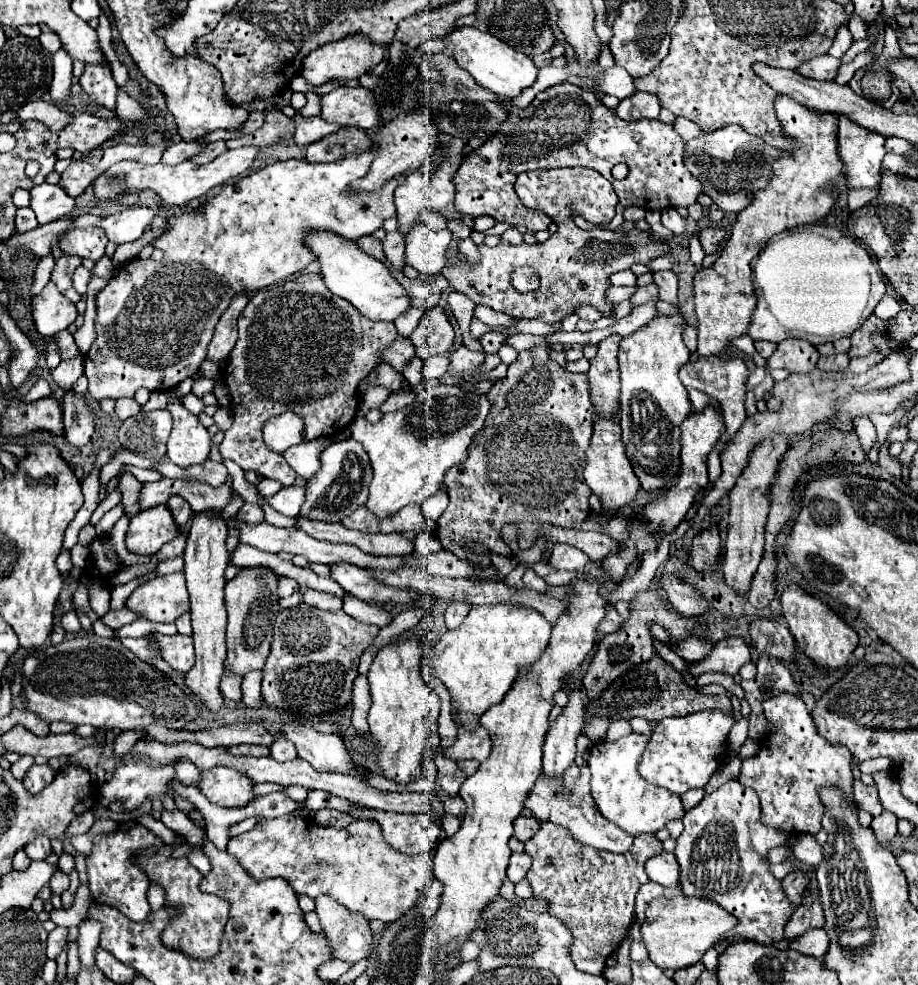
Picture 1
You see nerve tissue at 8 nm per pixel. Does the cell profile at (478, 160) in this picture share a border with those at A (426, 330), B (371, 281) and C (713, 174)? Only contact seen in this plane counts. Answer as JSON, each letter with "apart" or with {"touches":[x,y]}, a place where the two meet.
{"A":"apart","B":"apart","C":{"touches":[689,170]}}

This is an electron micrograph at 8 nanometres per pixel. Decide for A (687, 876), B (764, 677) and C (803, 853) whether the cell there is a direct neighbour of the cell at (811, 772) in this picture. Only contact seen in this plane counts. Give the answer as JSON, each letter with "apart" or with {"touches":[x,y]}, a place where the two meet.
{"A":{"touches":[760,809]},"B":{"touches":[773,696]},"C":{"touches":[803,834]}}

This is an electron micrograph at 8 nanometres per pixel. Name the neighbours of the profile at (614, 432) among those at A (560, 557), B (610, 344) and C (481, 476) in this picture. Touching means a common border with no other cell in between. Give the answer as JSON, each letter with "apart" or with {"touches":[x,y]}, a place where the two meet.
{"A":"apart","B":{"touches":[607,416]},"C":{"touches":[586,456]}}

